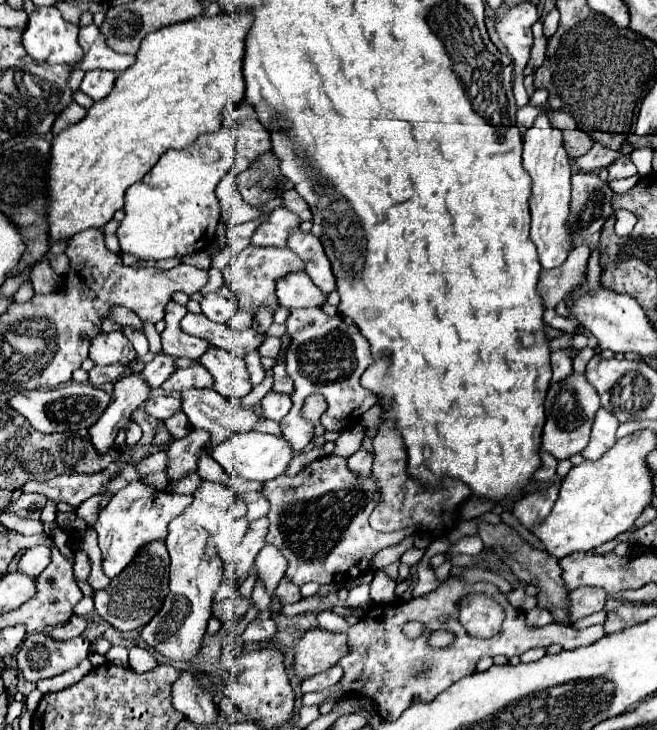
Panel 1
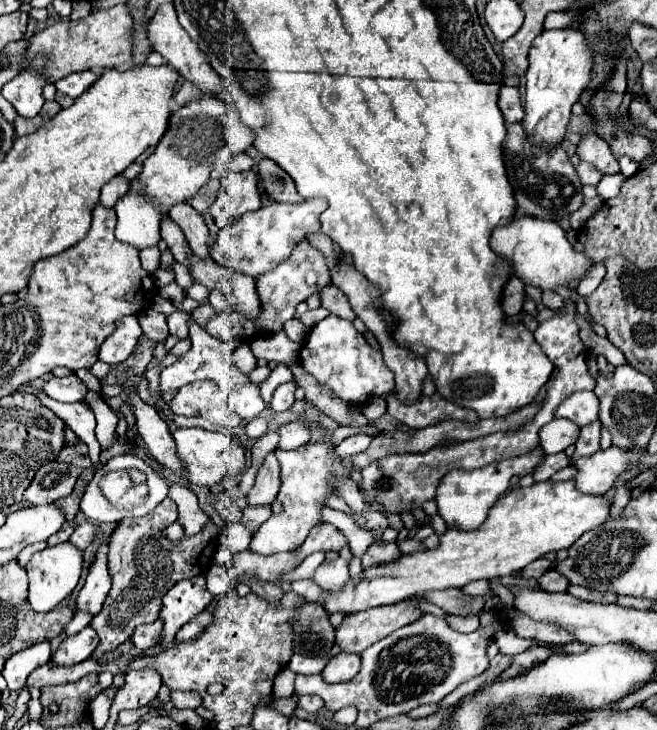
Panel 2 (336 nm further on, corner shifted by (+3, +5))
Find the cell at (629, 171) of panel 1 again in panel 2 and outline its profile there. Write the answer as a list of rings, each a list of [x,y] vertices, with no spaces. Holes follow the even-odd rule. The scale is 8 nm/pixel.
[[[579,162],[577,166],[575,166],[575,170],[577,170],[577,174],[579,174],[579,180],[581,180],[581,184],[597,184],[601,178],[603,178],[603,174],[599,174],[597,170],[595,170],[595,166],[591,166],[589,162]]]

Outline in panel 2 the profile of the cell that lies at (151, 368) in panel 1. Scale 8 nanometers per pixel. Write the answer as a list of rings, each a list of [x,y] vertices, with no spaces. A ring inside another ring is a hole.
[[[71,374],[63,378],[51,378],[49,382],[45,382],[43,392],[57,402],[83,402],[87,386],[75,374]]]

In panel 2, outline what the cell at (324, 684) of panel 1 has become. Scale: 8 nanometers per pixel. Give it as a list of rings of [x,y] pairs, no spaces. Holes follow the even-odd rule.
[[[337,654],[331,658],[331,662],[325,666],[323,670],[323,680],[325,682],[347,682],[351,678],[355,678],[355,674],[359,672],[361,668],[361,656],[359,654]]]

